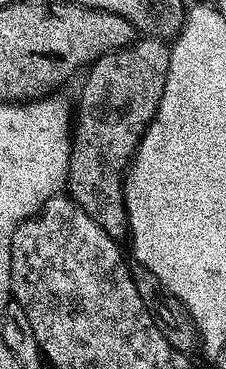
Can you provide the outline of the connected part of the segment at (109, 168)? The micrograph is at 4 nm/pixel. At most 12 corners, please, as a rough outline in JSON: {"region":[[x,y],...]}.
{"region":[[140,36],[87,71],[67,193],[125,237],[126,167],[172,55]]}

